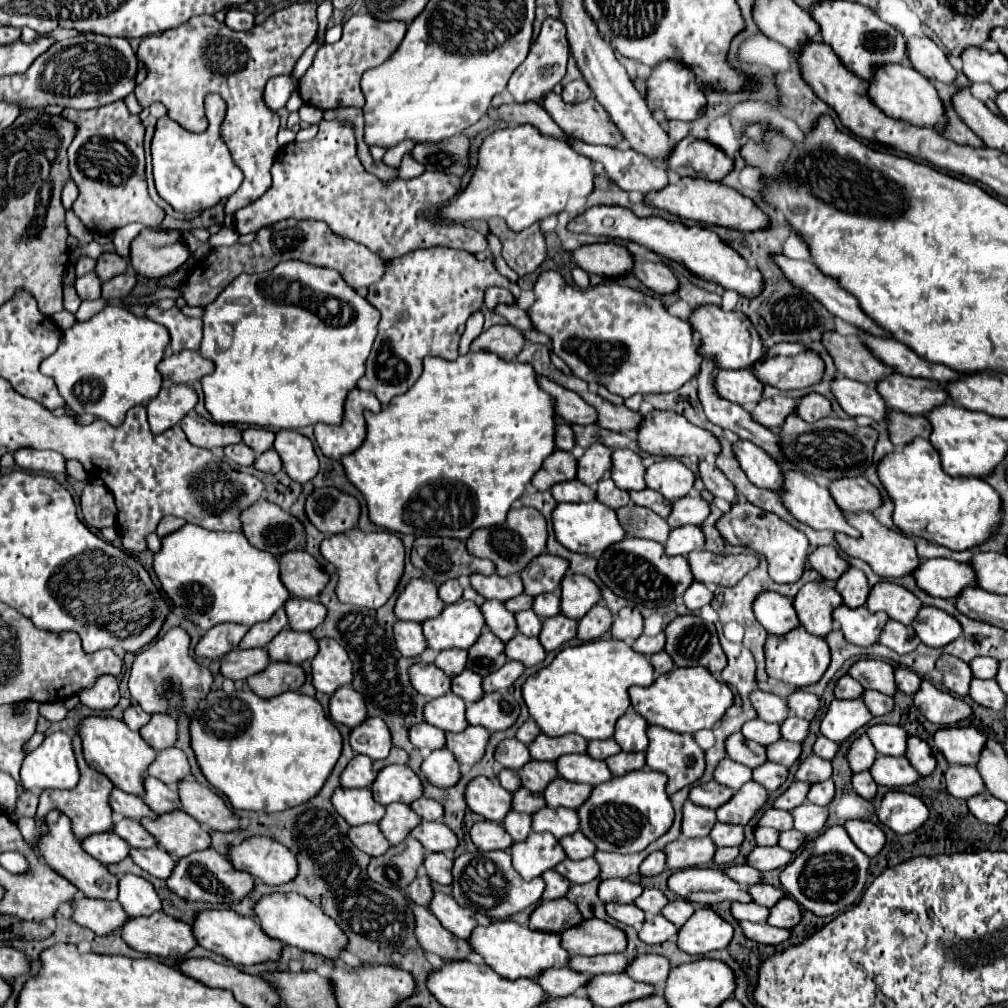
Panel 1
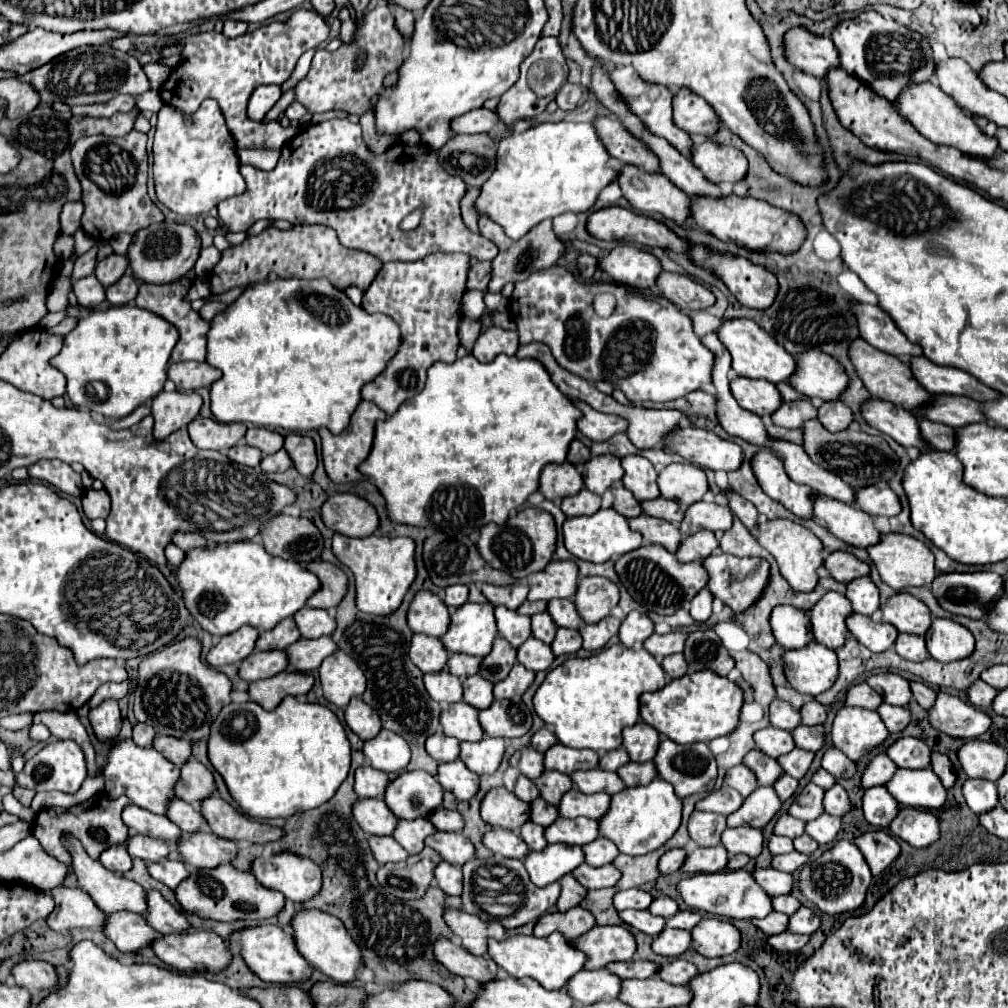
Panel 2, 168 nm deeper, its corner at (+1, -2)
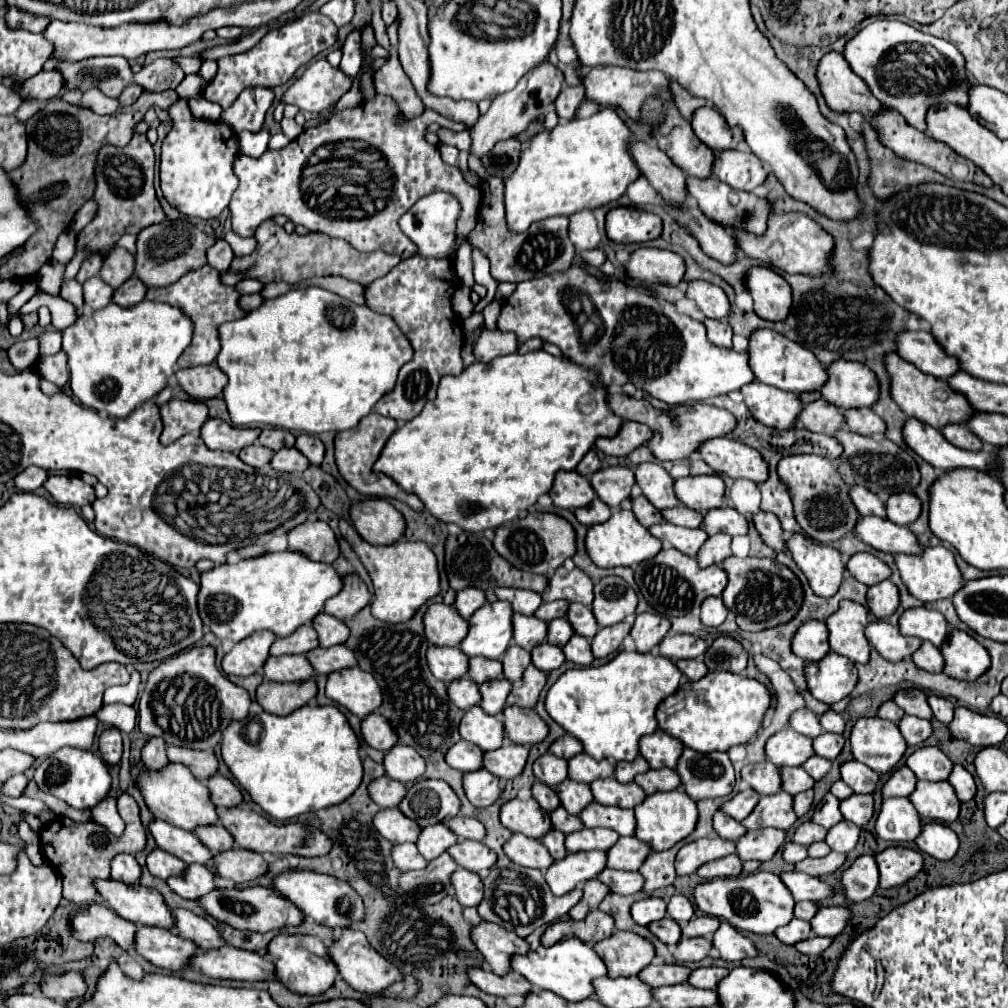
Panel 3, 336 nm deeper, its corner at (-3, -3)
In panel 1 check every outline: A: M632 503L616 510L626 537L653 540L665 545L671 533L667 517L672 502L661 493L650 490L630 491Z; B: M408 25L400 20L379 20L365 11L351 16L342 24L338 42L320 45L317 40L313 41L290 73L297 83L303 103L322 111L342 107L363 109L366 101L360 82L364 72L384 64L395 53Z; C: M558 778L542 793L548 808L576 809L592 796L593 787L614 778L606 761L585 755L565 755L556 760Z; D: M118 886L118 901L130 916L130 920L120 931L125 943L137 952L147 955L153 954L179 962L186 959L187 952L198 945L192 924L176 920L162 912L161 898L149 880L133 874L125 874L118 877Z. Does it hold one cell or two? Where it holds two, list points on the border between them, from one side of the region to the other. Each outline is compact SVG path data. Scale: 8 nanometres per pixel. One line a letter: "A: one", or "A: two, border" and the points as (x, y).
A: two, border (632, 503), (649, 507), (666, 519)
B: two, border (320, 45), (309, 65), (297, 84)
C: two, border (558, 776), (560, 775), (570, 782), (588, 783), (592, 787)
D: two, border (161, 911), (155, 911), (146, 916), (130, 918)

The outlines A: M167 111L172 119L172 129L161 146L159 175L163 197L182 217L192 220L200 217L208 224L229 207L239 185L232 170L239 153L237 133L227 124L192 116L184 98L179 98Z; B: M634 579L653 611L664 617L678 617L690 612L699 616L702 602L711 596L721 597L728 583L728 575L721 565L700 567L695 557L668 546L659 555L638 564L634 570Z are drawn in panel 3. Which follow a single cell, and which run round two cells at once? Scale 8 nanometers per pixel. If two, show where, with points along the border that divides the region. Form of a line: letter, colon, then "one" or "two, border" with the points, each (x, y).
A: one
B: one

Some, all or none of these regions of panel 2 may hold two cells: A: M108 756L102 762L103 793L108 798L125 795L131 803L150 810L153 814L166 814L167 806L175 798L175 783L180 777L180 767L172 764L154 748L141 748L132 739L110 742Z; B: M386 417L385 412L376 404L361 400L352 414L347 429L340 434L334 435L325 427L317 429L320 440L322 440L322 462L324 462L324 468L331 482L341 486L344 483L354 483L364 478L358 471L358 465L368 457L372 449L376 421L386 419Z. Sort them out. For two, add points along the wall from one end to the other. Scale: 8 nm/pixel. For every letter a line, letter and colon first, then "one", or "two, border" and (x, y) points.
A: one
B: one

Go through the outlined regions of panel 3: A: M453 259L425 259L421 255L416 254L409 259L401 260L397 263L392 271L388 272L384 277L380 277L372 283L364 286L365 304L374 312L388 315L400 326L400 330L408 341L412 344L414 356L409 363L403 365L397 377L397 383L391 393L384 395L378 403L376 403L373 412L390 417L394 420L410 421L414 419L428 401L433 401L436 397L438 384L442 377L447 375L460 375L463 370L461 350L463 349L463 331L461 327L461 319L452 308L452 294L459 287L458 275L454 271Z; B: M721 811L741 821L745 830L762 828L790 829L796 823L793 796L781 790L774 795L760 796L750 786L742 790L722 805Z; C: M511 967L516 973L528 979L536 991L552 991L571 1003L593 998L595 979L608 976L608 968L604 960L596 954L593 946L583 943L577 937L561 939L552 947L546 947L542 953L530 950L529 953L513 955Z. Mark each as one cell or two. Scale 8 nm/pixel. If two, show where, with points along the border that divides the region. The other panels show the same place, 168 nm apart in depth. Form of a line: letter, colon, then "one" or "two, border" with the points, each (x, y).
A: one
B: two, border (761, 796), (749, 815), (741, 822)
C: one

